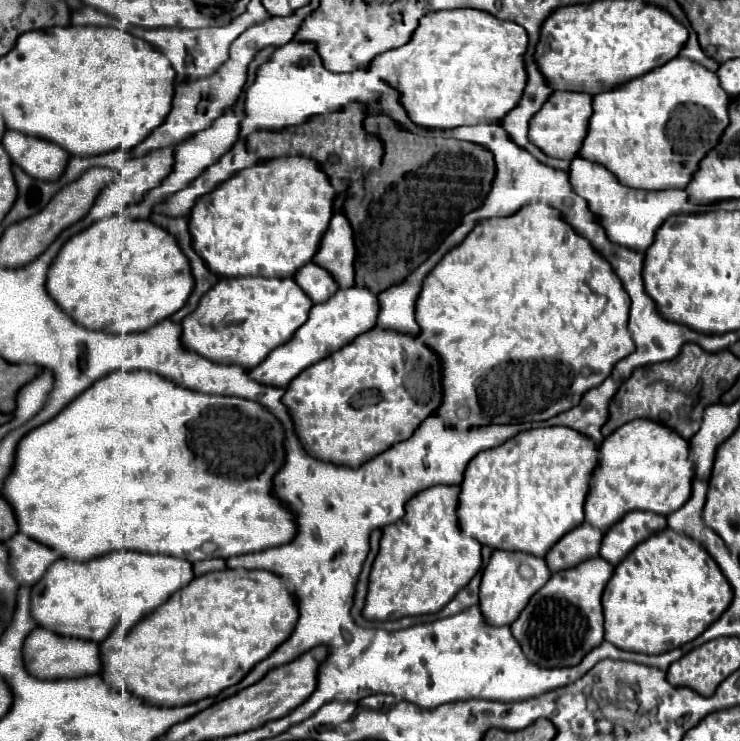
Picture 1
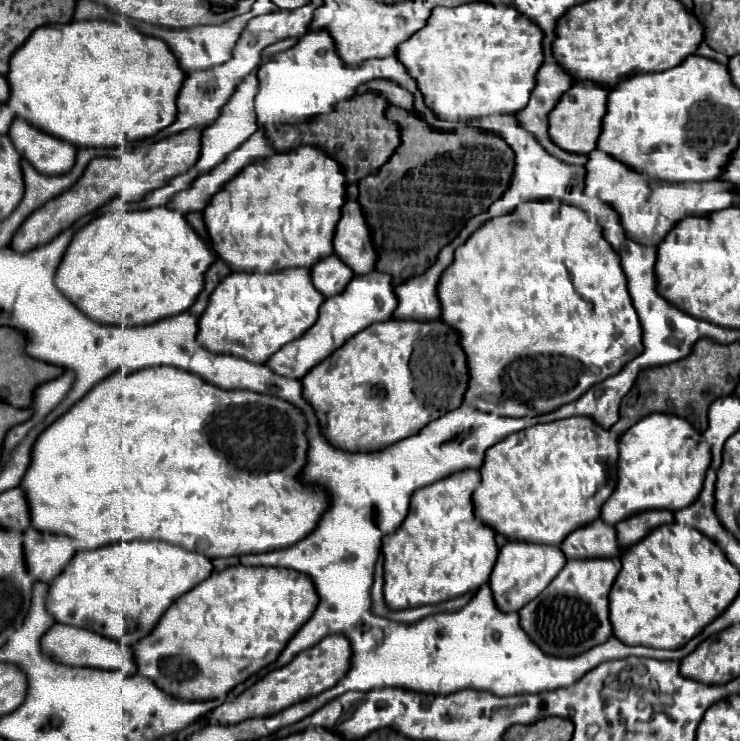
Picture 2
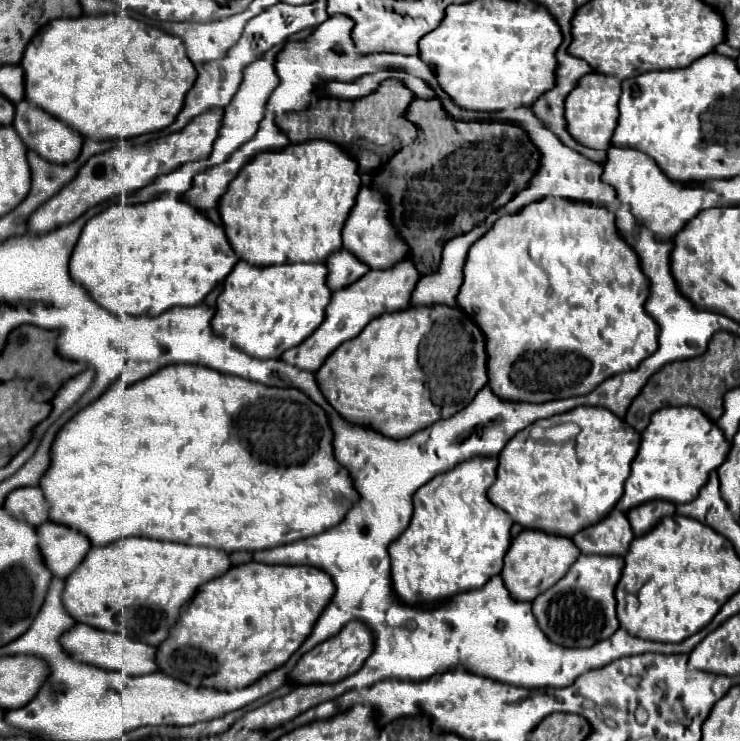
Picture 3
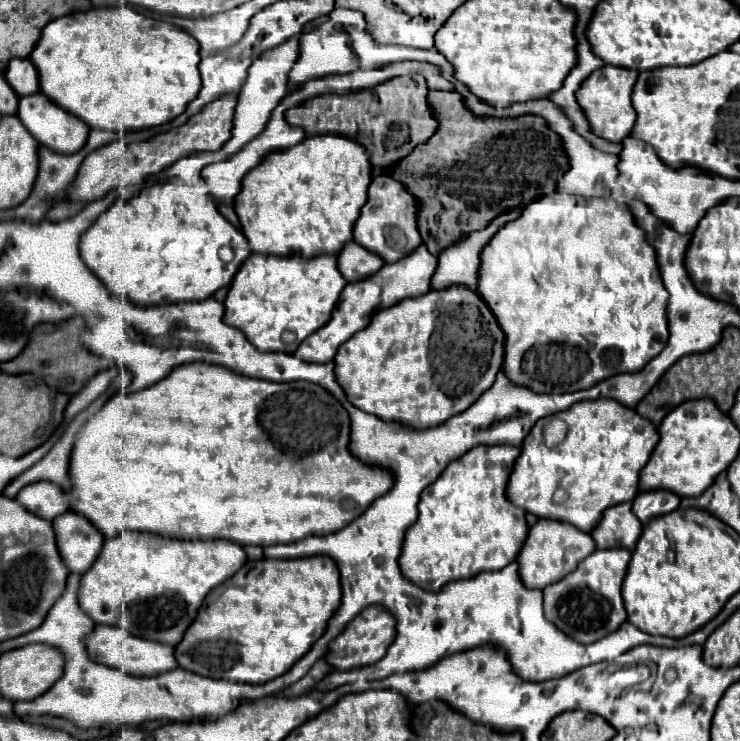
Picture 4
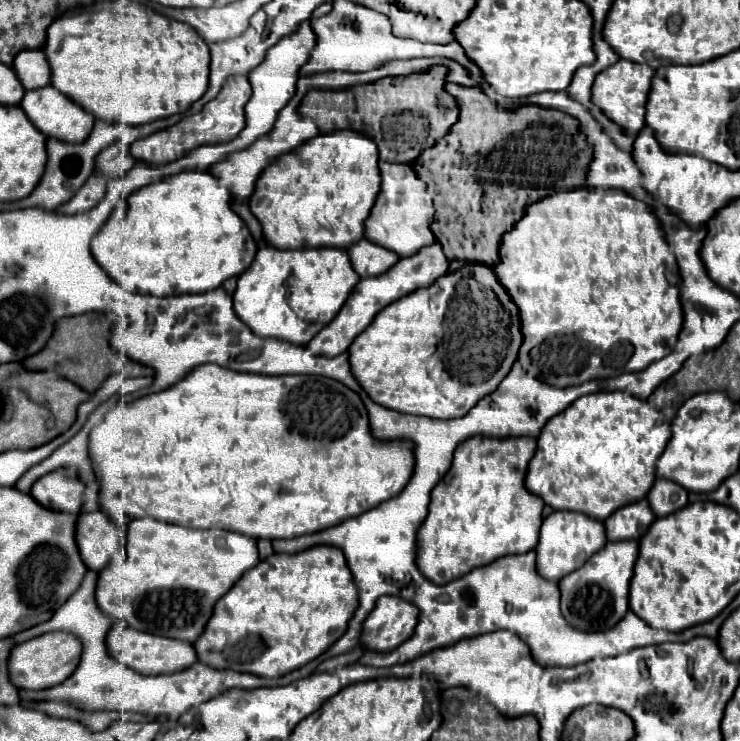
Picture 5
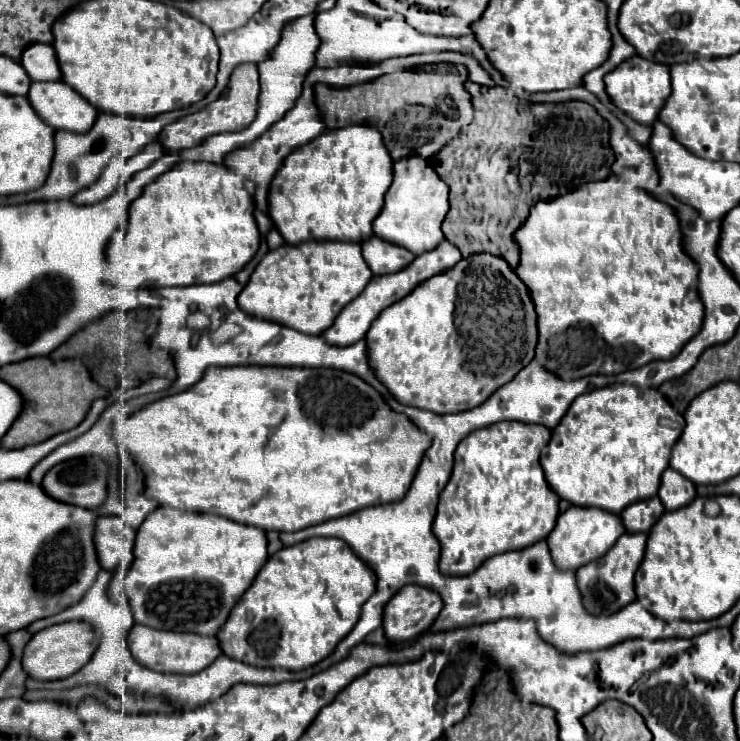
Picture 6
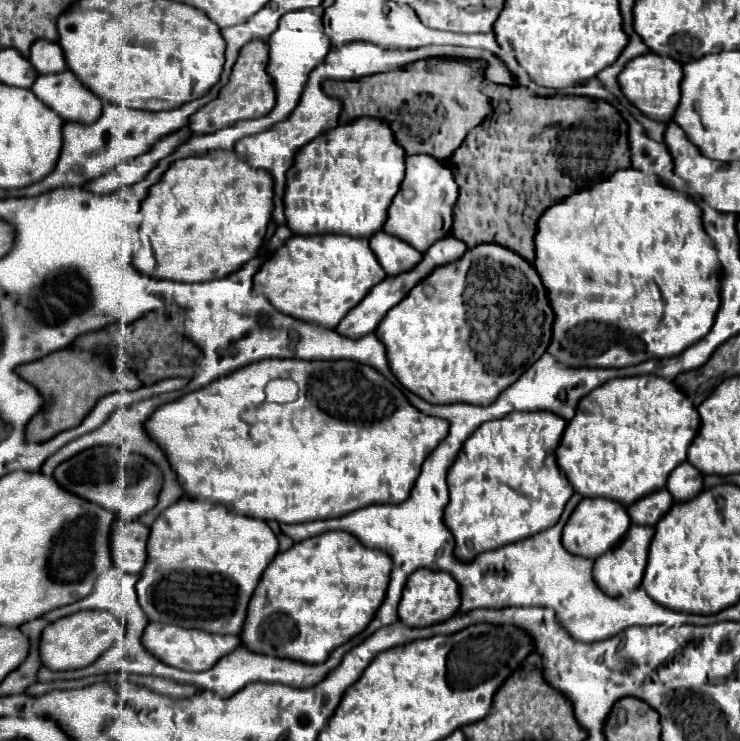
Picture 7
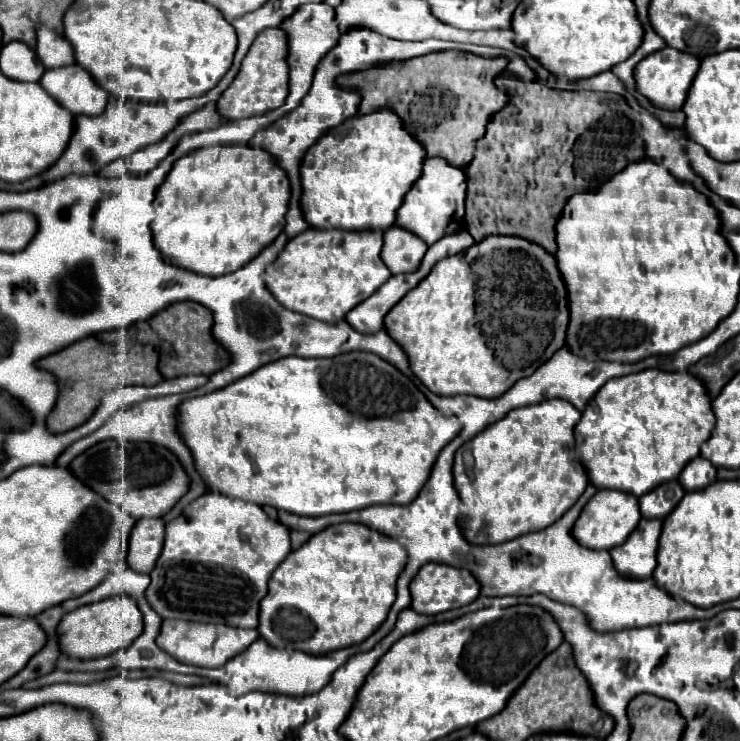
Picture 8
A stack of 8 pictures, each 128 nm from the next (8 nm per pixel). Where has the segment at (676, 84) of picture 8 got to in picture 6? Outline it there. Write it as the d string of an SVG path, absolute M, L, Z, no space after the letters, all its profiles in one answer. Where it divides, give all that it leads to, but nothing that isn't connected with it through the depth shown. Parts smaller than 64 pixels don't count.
M632 56L626 62L622 62L616 70L608 72L604 76L604 84L606 84L606 94L610 96L612 104L642 126L650 126L656 120L660 112L660 104L664 104L664 100L670 96L668 66L656 64L652 60L644 60L640 56Z

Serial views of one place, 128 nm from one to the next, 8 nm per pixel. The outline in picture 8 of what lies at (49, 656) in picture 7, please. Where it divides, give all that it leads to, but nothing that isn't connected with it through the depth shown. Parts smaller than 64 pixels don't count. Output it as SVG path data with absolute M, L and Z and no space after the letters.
M114 596L96 604L80 606L62 616L58 624L58 646L60 650L78 660L94 660L108 656L120 648L126 648L136 636L140 636L142 614L130 596Z

